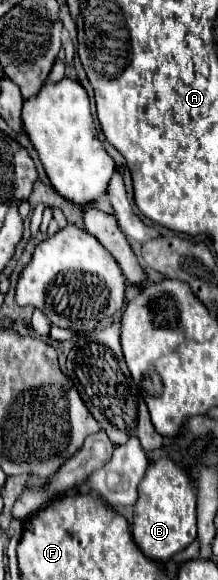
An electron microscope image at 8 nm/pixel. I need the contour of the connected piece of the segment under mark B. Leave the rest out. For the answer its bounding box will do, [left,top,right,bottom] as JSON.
[132,458,196,560]

